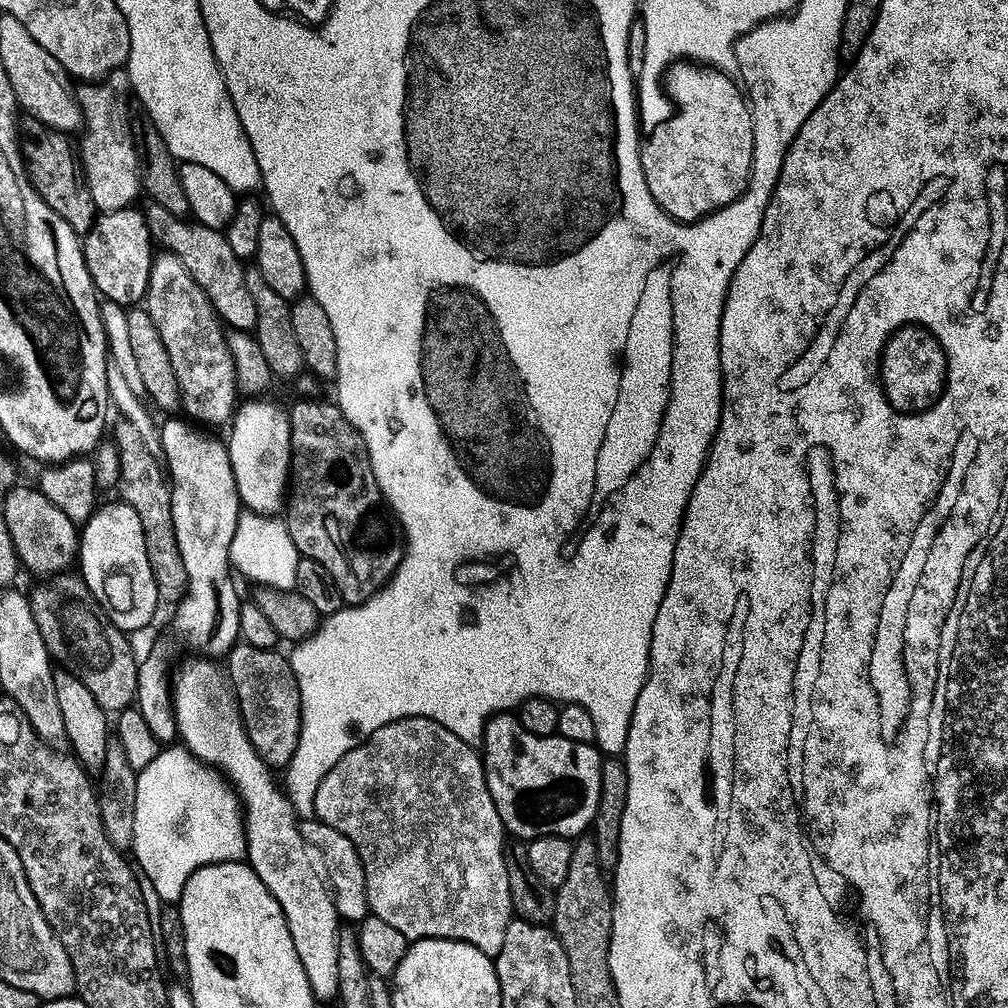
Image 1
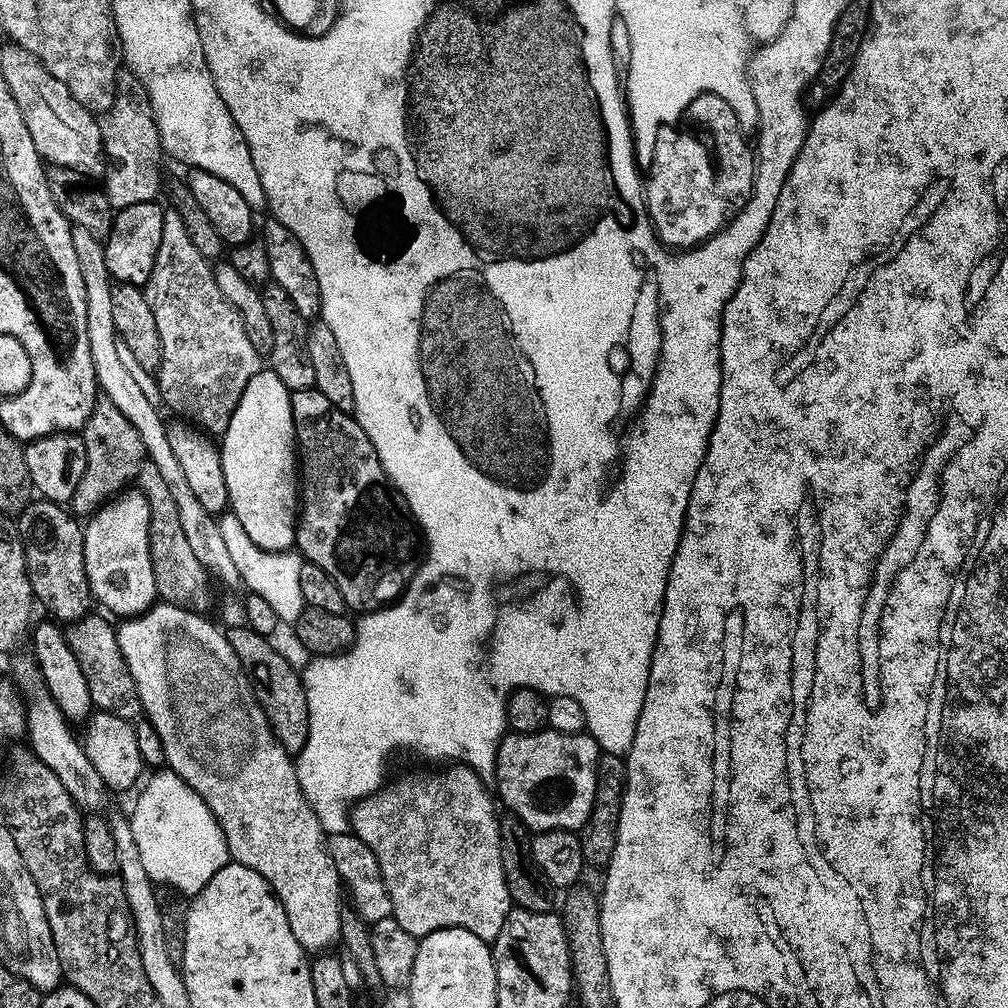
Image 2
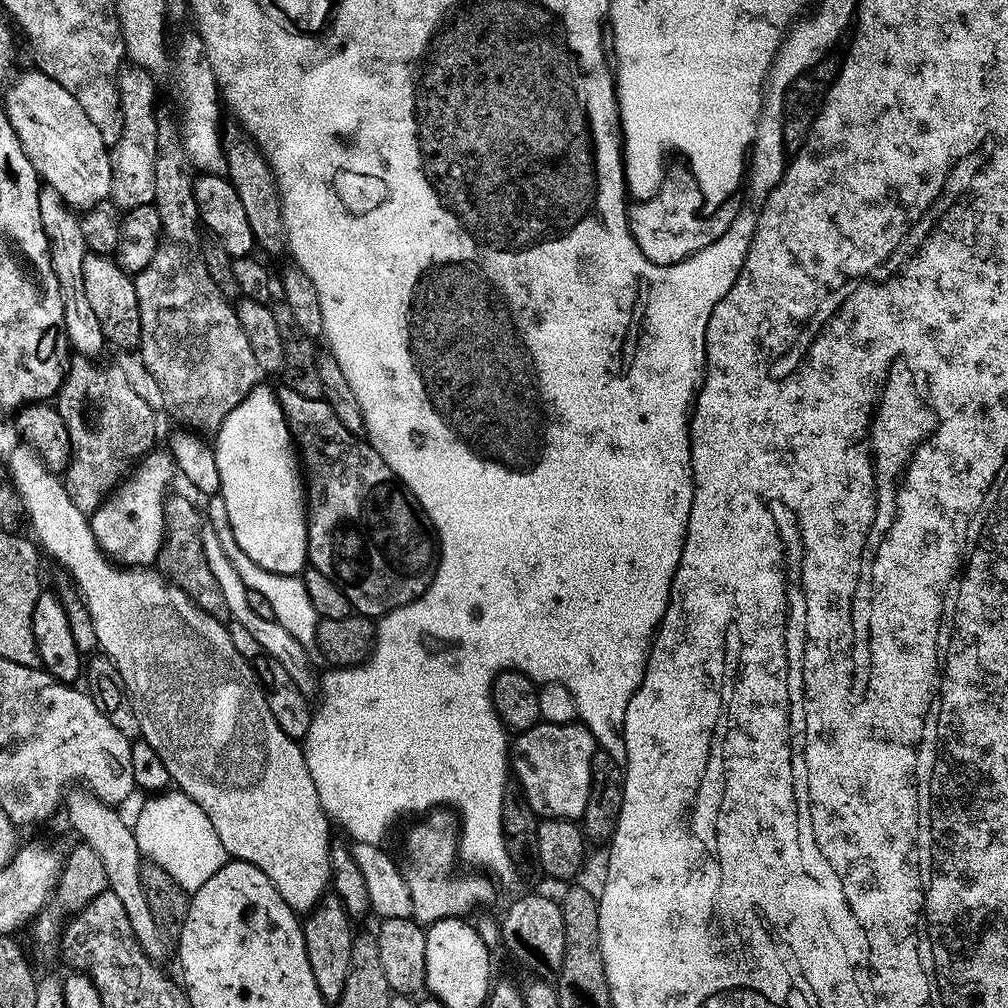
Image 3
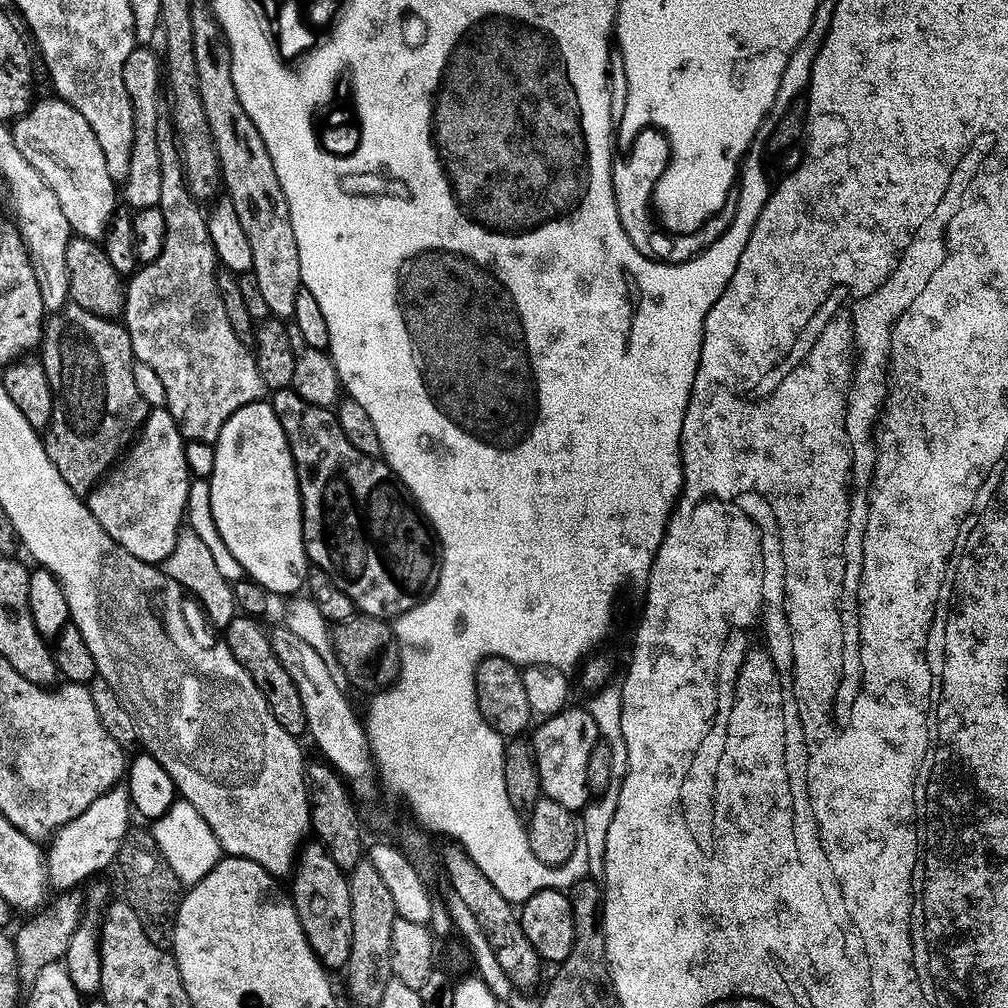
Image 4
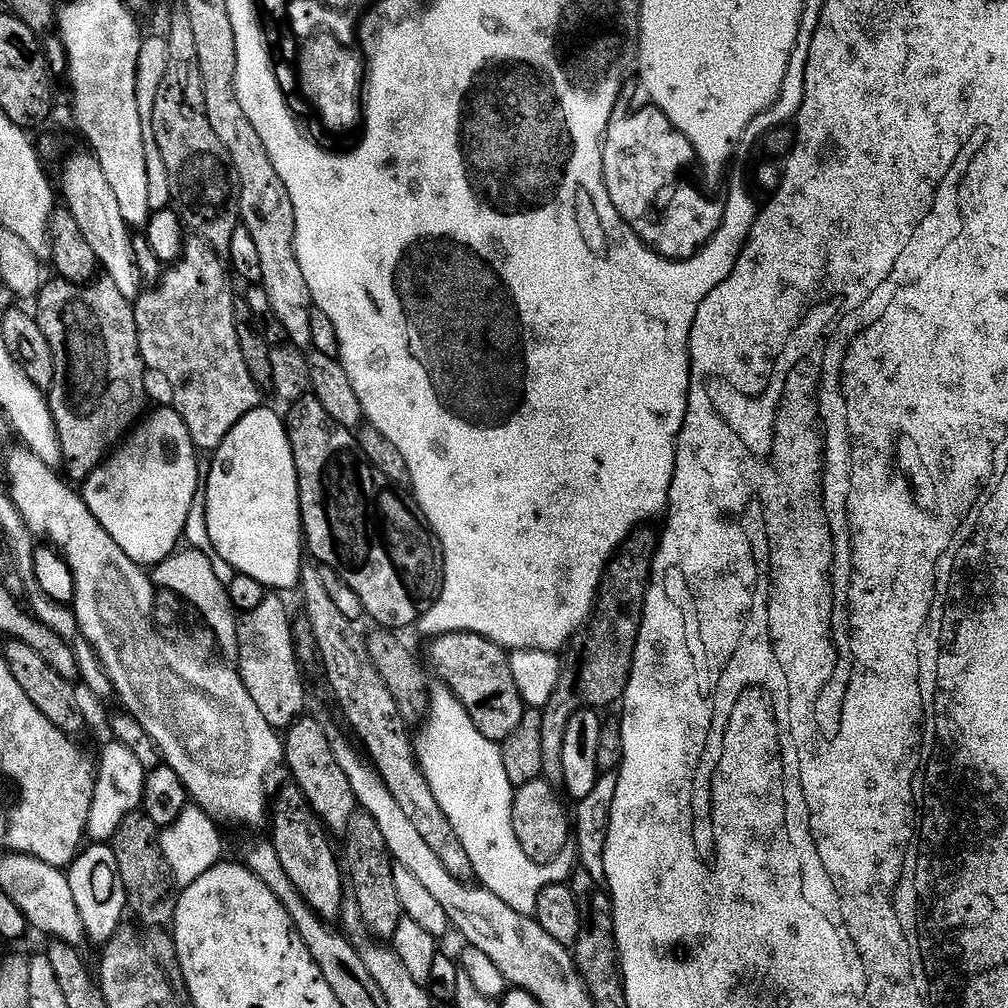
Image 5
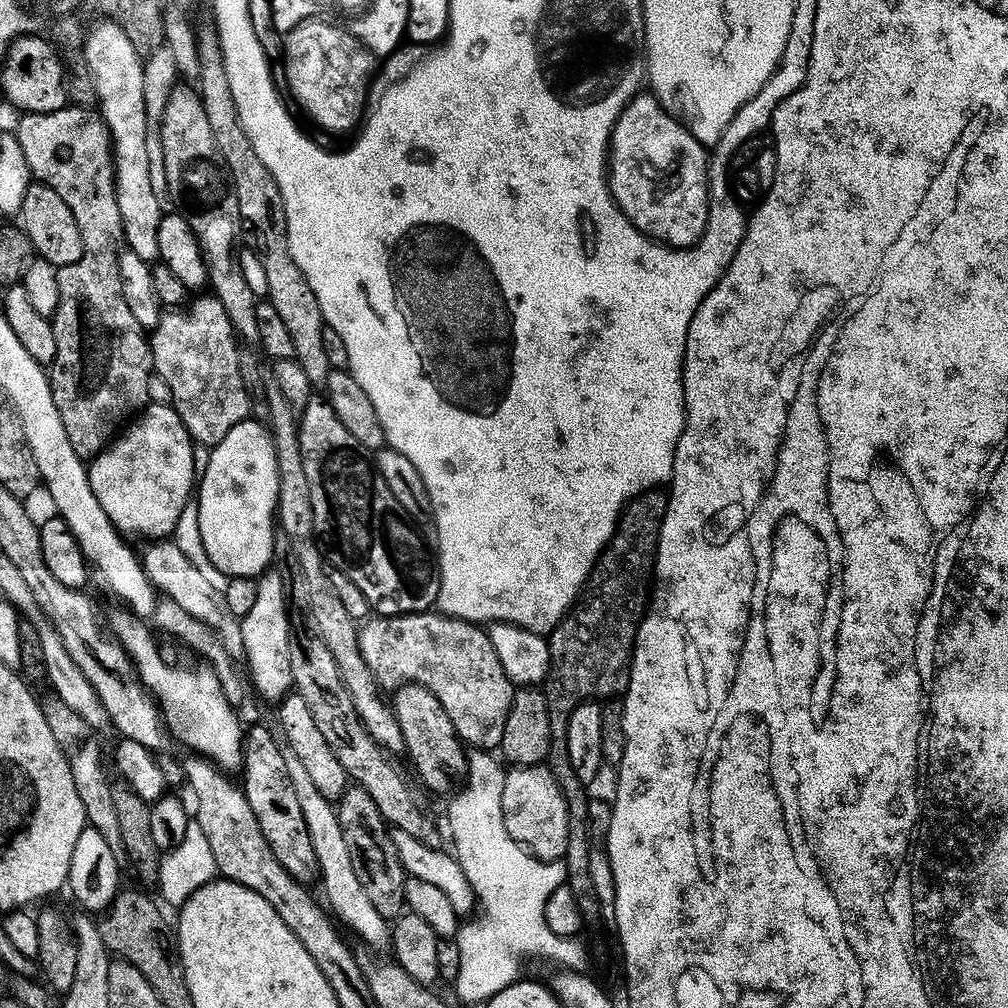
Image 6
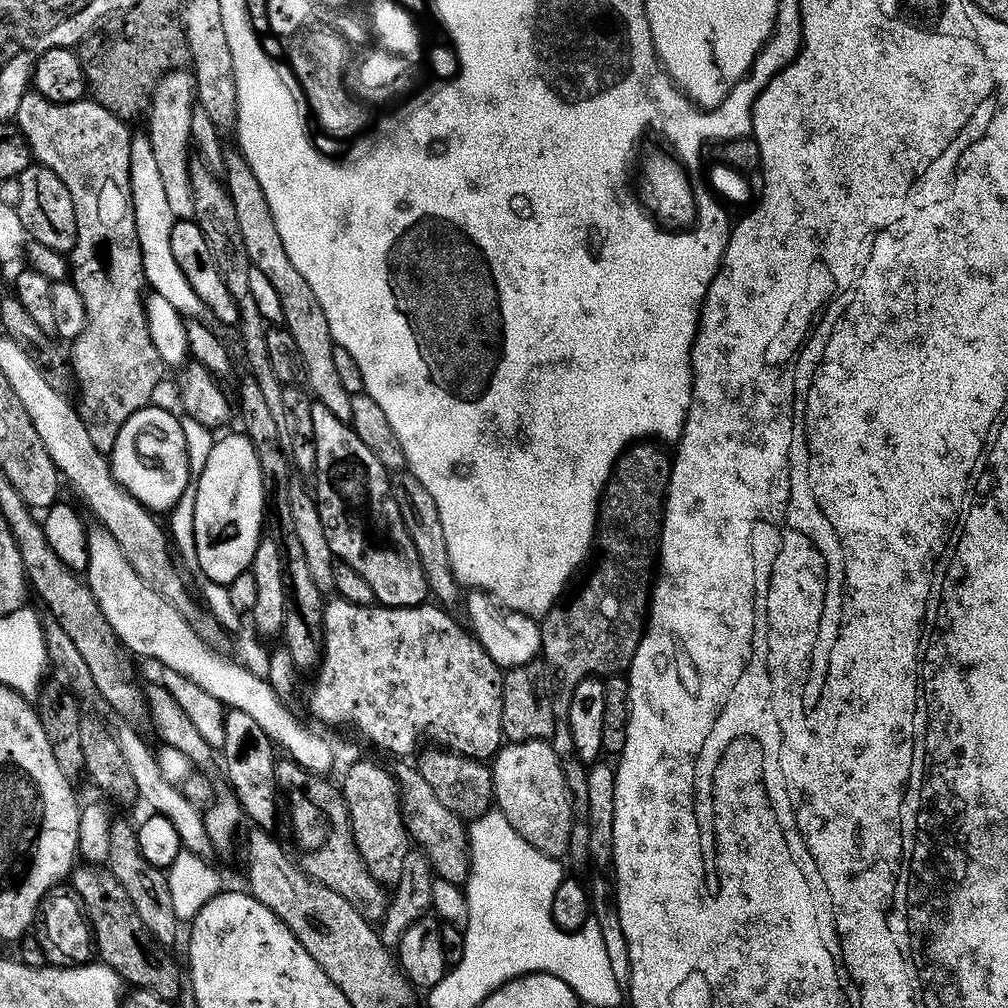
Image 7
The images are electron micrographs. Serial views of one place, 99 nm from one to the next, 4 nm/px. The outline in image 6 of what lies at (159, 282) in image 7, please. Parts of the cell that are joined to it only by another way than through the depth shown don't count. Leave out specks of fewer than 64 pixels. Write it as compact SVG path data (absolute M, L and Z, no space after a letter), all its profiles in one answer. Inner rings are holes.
M100 23L104 24L87 33L84 41L85 58L96 87L100 117L104 119L104 125L112 136L118 212L122 214L124 224L122 240L128 243L125 244L127 251L138 254L140 260L152 262L158 257L158 222L162 205L150 184L150 125L146 118L146 98L142 98L144 60L119 23Z

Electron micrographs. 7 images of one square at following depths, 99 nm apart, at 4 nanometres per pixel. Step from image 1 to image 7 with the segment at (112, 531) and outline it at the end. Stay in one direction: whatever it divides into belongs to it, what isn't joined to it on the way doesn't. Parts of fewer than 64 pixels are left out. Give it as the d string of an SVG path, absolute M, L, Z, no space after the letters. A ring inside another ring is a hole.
M149 406L130 414L118 430L118 438L114 438L110 453L112 476L153 514L175 508L190 488L186 434L182 434L180 421L176 412Z

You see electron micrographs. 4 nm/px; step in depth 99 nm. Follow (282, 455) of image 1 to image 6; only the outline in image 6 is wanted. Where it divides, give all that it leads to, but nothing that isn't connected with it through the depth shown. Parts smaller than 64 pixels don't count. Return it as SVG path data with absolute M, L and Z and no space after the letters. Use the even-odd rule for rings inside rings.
M255 418L238 422L238 426L234 426L234 430L230 430L230 434L226 434L226 438L222 438L222 442L215 445L215 447L209 451L208 465L198 480L198 530L202 534L202 546L206 546L206 554L210 558L212 568L215 569L215 571L225 572L225 577L228 578L233 576L250 576L256 578L271 565L268 563L272 560L272 528L274 532L274 517L276 516L279 482L278 462L276 461L276 451L274 450L272 433L261 421Z

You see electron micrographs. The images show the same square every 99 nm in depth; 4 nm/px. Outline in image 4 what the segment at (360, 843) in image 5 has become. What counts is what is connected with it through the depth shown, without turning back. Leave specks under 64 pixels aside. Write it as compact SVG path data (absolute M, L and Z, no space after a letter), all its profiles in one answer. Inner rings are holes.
M362 858L358 866L349 871L348 885L350 886L353 933L351 934L350 958L344 967L346 984L351 998L356 1003L378 1006L381 1002L382 991L385 990L392 976L391 927L397 918L394 900L382 876L366 858Z

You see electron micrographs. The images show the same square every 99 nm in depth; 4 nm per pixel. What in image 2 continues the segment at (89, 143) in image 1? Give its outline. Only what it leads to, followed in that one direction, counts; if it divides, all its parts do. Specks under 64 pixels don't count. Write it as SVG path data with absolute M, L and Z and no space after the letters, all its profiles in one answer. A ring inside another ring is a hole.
M125 75L122 84L123 86L116 89L116 101L112 107L98 120L106 157L102 191L114 210L134 206L138 202L153 202L157 199L156 195L159 192L161 195L162 192L162 184L160 188L162 149L154 110L150 107L143 87L135 76ZM124 84L128 88L124 88ZM140 120L144 120L144 124Z

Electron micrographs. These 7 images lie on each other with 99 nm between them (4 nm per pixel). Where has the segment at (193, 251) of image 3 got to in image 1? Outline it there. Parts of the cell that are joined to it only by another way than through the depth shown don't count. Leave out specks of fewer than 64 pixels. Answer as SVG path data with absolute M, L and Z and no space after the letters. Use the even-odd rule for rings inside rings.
M167 250L161 253L152 261L146 307L154 326L158 326L158 334L162 334L166 354L170 354L170 366L174 366L174 378L178 378L180 387L183 415L204 426L227 425L238 407L238 399L234 391L232 355L222 321L202 286L190 278L180 259Z

